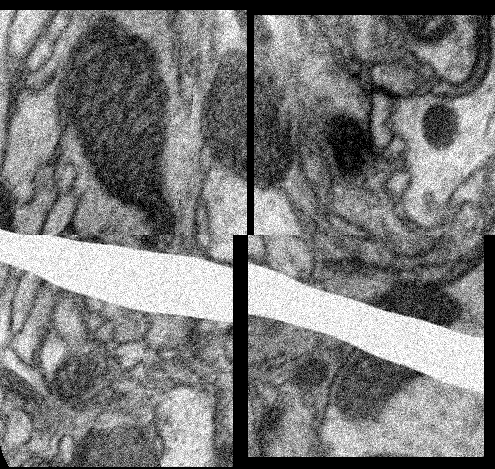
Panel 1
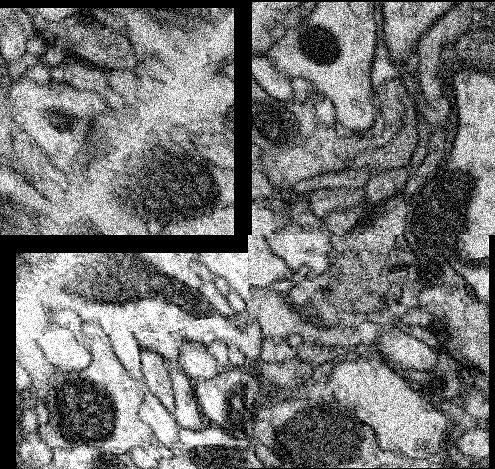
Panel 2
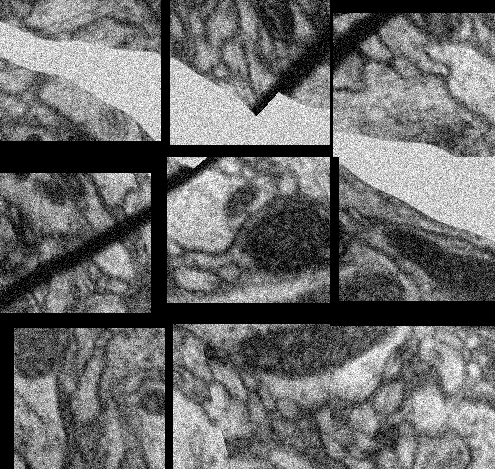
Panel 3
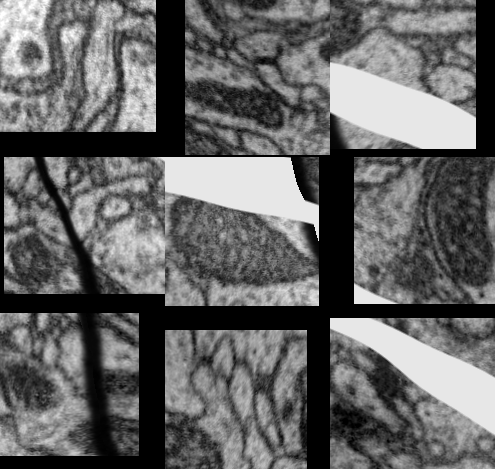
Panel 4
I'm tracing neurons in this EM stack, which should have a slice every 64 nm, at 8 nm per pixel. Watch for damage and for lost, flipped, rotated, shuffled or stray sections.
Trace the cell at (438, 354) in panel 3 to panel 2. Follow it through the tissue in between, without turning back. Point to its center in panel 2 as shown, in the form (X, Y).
(12, 40)

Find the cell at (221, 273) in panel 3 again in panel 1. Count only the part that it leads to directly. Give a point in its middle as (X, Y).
(295, 132)

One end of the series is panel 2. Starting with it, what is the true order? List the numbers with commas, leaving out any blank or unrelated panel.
2, 1, 4, 3

